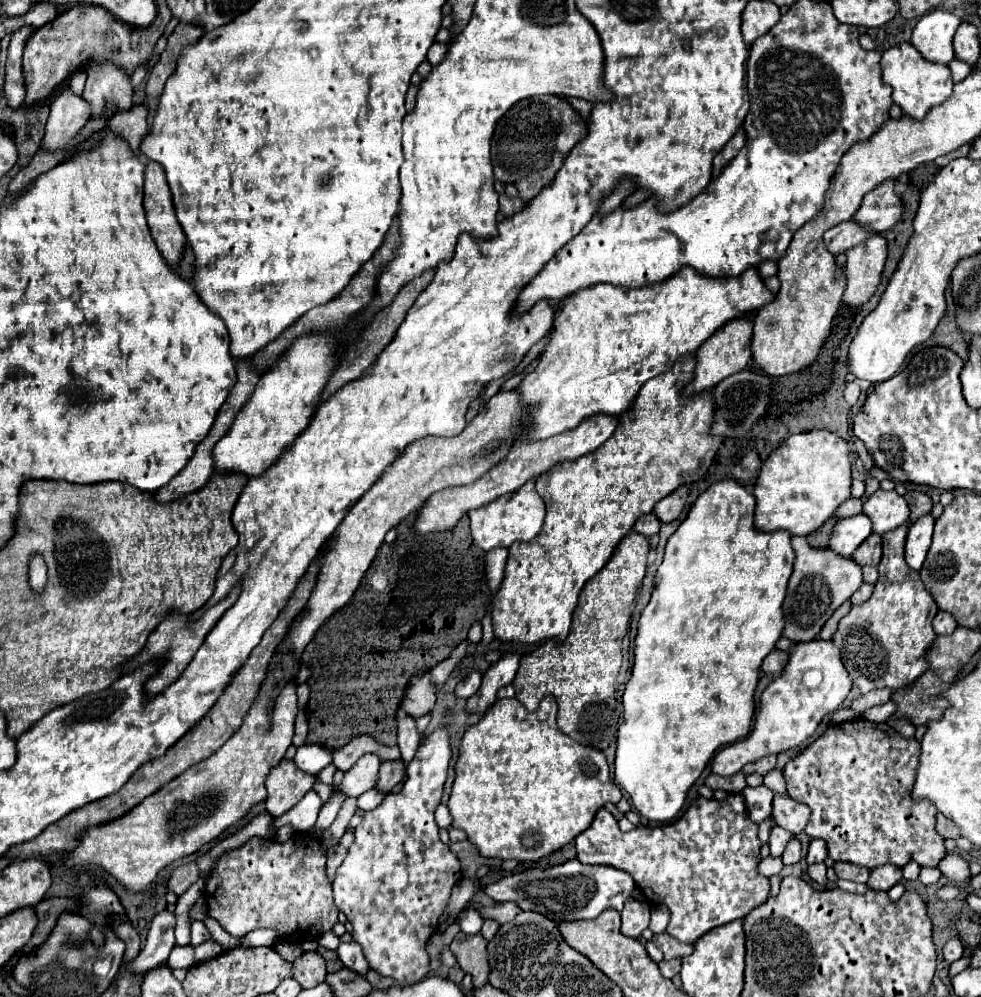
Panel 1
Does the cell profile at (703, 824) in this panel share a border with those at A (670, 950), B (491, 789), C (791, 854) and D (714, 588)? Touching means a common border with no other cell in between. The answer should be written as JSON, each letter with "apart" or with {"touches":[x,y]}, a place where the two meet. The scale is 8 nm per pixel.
{"A":{"touches":[678,939]},"B":{"touches":[590,823]},"C":"apart","D":{"touches":[670,820]}}

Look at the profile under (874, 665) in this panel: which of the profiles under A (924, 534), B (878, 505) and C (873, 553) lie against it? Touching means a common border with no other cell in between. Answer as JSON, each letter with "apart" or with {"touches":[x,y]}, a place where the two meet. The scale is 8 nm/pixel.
{"A":{"touches":[903,552]},"B":{"touches":[894,528]},"C":{"touches":[881,550]}}

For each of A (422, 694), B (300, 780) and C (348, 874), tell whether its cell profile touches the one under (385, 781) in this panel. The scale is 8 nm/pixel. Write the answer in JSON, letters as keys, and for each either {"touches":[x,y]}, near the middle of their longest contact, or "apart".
{"A":"apart","B":"apart","C":{"touches":[405,773]}}

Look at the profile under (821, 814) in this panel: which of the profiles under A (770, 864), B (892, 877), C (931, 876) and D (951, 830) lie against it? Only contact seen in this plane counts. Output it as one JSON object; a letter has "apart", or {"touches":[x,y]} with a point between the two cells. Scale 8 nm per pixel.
{"A":"apart","B":{"touches":[886,864]},"C":{"touches":[929,866]},"D":{"touches":[936,828]}}

